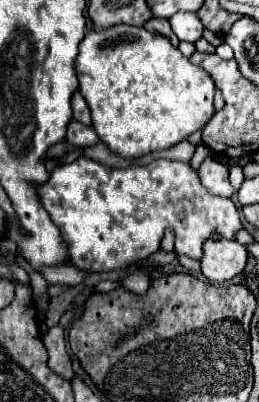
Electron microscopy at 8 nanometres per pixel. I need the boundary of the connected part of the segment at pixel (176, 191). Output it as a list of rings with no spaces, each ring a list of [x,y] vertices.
[[[86,156],[58,166],[46,184],[40,186],[40,198],[48,214],[52,216],[54,224],[60,228],[64,240],[68,242],[68,250],[72,262],[78,268],[94,270],[94,272],[110,272],[128,268],[136,260],[144,260],[150,252],[160,248],[160,240],[164,236],[166,226],[176,228],[176,252],[186,254],[190,258],[200,260],[202,244],[212,234],[222,234],[224,238],[234,240],[234,234],[242,228],[238,210],[230,198],[220,198],[208,194],[204,190],[198,172],[190,168],[186,162],[172,162],[172,160],[154,160],[148,166],[128,166],[128,168],[108,168],[96,160]]]

